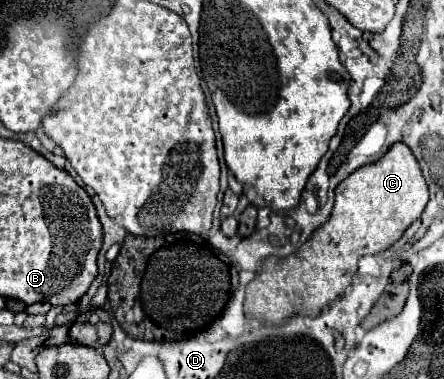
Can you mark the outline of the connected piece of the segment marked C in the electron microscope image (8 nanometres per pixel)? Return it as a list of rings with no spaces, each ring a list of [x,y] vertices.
[[[404,142],[392,144],[380,160],[372,164],[364,164],[358,170],[354,170],[346,180],[342,180],[336,186],[334,192],[336,192],[336,202],[330,218],[320,228],[314,230],[314,234],[306,240],[306,244],[302,244],[292,256],[286,258],[268,256],[264,260],[262,270],[246,286],[246,302],[244,302],[246,314],[256,316],[268,324],[282,324],[284,320],[296,314],[318,316],[324,304],[336,300],[350,286],[352,276],[356,274],[356,258],[366,254],[378,254],[388,246],[392,246],[402,236],[402,232],[422,214],[428,202],[426,180],[422,176],[418,160],[414,158],[412,150]]]

